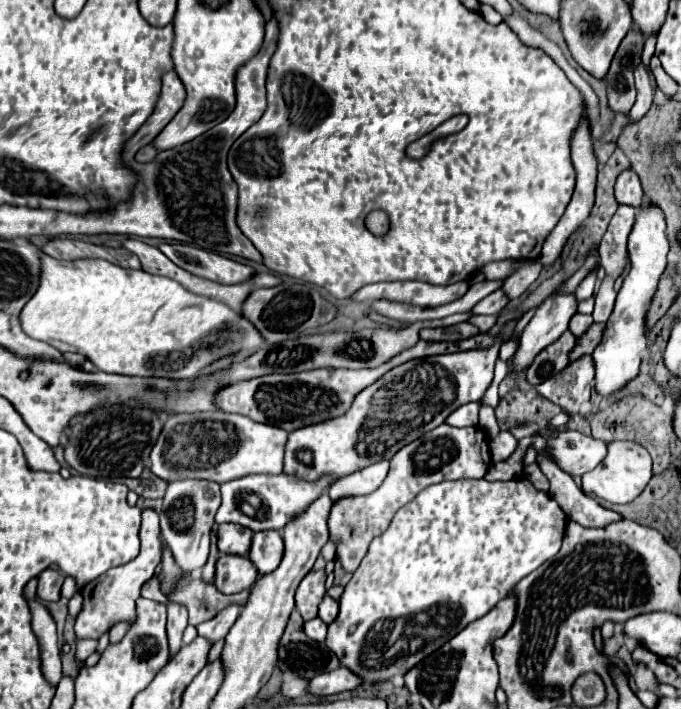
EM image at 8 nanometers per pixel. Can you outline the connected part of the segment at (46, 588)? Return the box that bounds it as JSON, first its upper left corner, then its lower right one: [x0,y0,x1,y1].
[38,569,64,601]

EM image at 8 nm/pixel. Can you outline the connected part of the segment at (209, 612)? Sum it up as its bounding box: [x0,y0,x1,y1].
[174,573,248,625]

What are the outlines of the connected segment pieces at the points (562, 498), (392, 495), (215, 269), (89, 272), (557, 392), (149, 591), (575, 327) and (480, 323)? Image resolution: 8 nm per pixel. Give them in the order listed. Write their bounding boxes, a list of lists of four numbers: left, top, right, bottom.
[[538,457,622,527],[328,423,490,573],[158,243,254,285],[20,255,264,379],[536,355,594,417],[141,577,167,604],[570,313,592,337],[470,315,496,331]]

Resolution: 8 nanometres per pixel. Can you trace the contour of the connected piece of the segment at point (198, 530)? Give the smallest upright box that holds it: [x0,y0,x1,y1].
[160,479,220,571]

